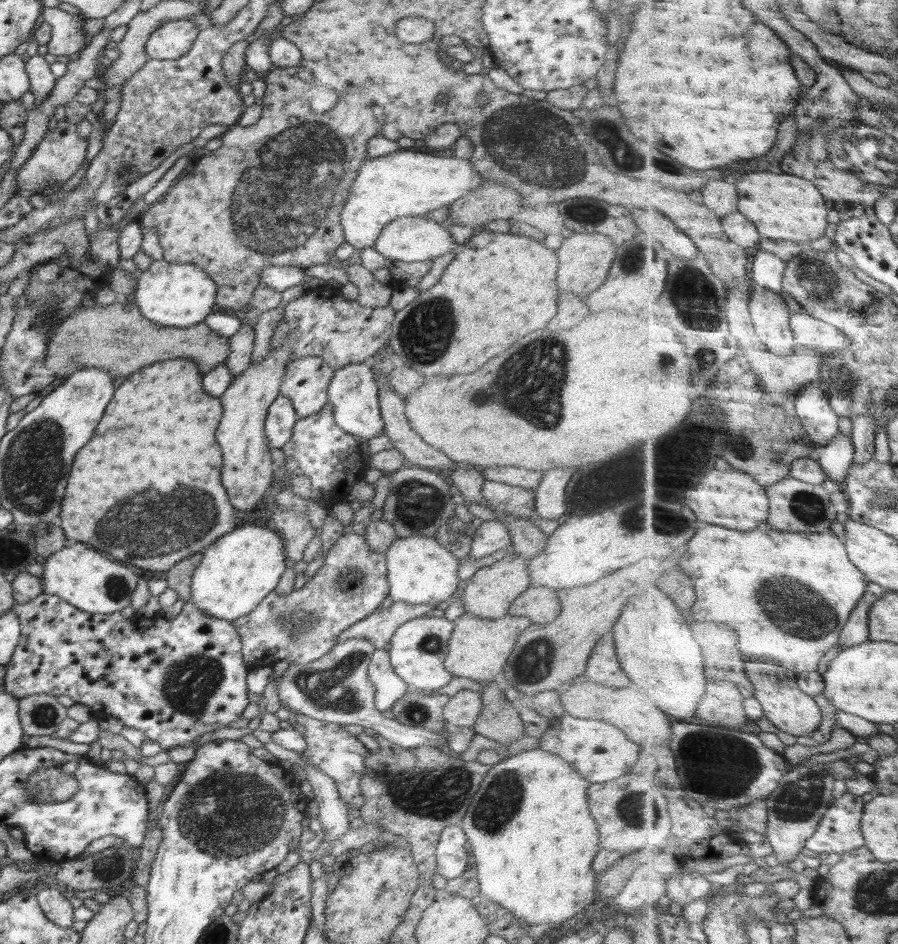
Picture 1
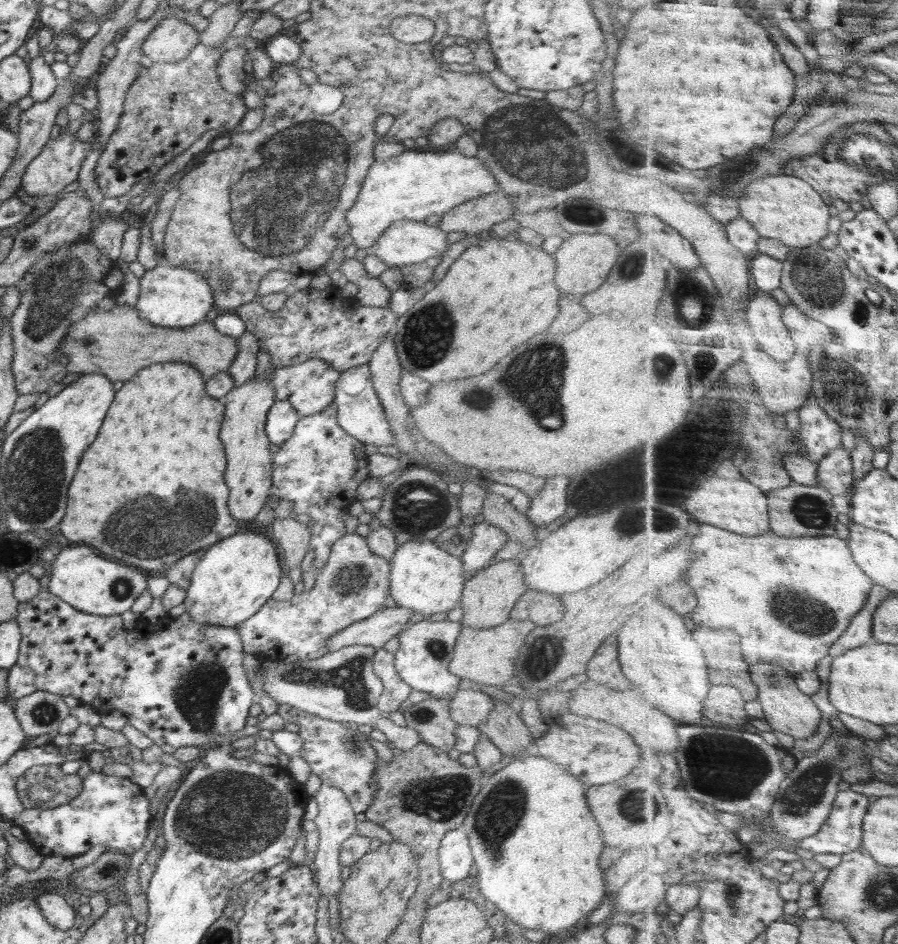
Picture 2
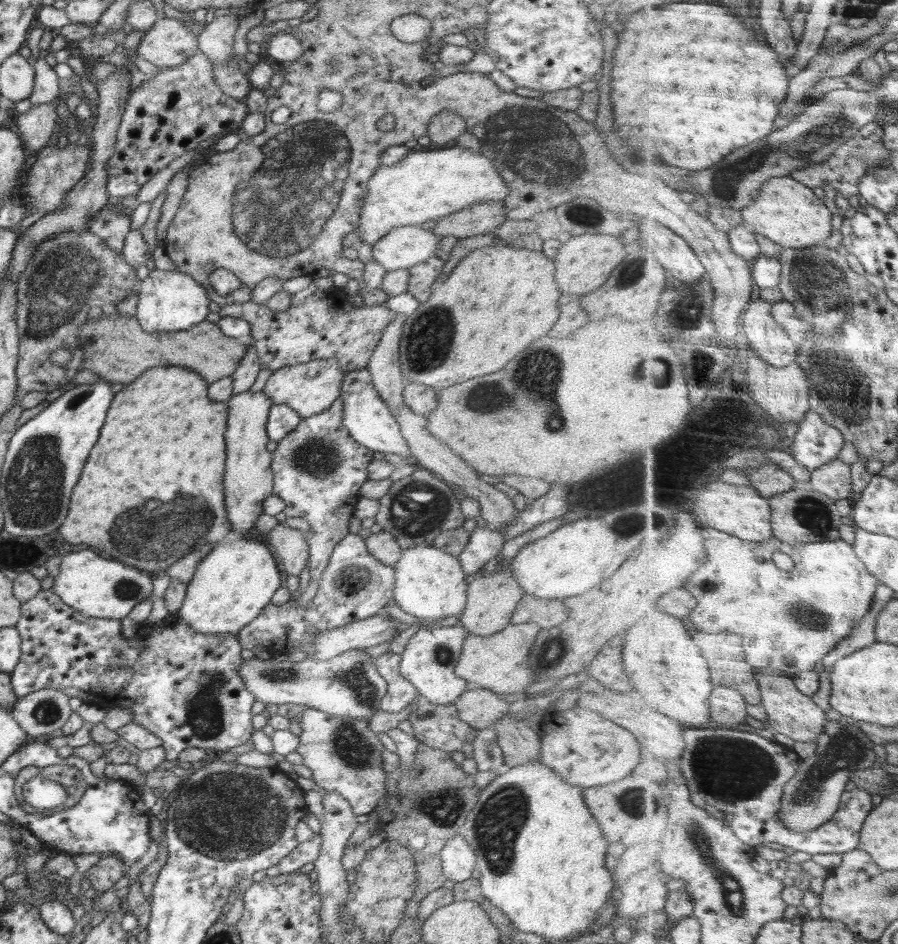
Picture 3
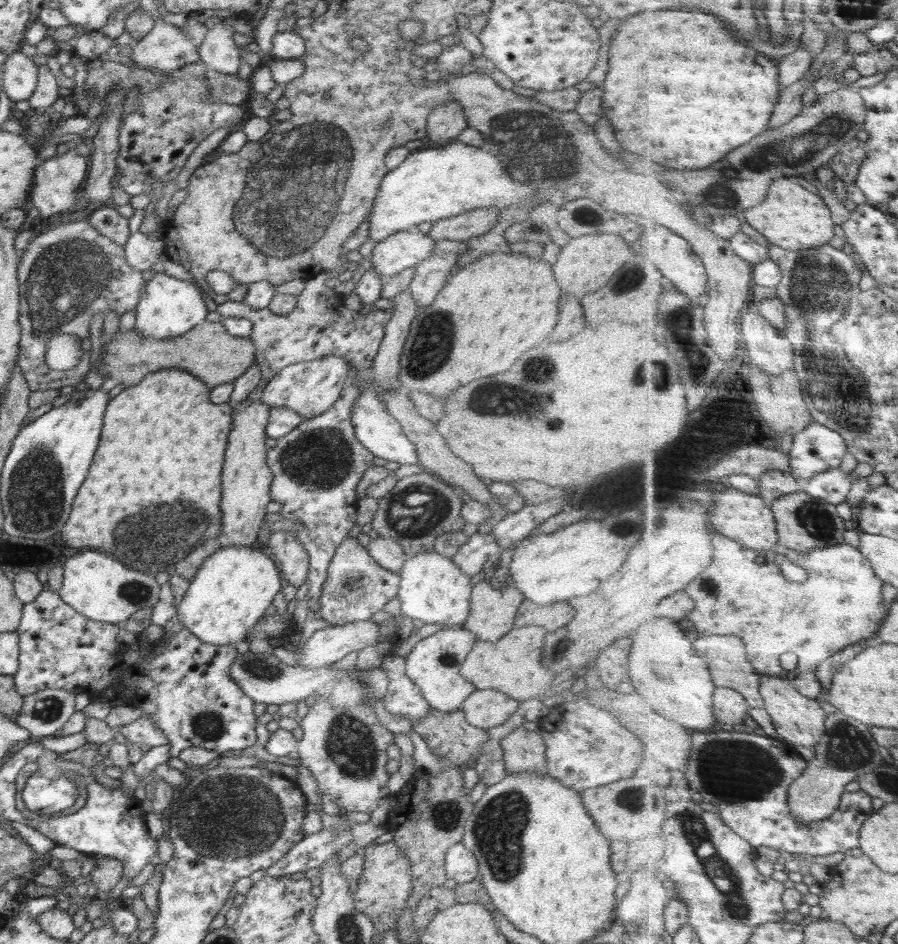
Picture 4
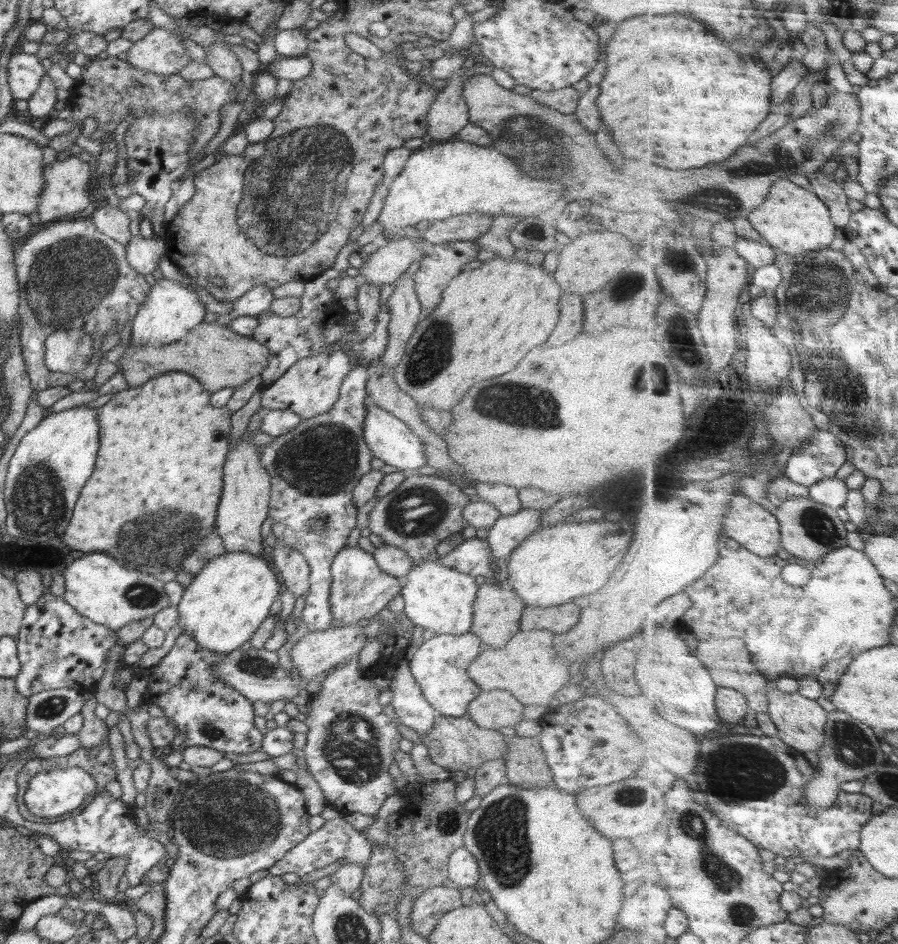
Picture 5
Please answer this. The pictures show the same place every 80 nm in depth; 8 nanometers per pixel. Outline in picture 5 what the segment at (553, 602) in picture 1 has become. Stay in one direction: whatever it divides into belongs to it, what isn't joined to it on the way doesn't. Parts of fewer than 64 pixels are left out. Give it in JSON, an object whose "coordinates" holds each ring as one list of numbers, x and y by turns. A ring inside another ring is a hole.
{"coordinates":[[562,604,552,608,532,608,525,605,519,620,520,631,530,629,546,629,552,632,566,632,580,618,580,608,576,604]]}

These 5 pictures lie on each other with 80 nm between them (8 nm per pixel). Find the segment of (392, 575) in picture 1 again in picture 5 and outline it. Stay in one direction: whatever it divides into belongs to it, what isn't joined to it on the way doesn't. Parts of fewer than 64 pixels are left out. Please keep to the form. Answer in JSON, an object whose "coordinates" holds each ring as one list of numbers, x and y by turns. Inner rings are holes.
{"coordinates":[[439,558,414,562,402,580,400,593,405,602,404,613,414,624,436,635,466,634,472,624,473,604,479,585,478,578,448,568]]}

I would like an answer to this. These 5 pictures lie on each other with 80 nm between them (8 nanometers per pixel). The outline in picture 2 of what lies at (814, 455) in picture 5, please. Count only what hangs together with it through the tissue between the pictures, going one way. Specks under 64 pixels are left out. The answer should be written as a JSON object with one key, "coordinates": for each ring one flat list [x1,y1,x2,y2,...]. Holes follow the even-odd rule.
{"coordinates":[[812,394,808,404,800,410,800,434,803,438,805,457,819,462,830,452,840,448,843,426,830,418,822,406,818,406,817,396]]}

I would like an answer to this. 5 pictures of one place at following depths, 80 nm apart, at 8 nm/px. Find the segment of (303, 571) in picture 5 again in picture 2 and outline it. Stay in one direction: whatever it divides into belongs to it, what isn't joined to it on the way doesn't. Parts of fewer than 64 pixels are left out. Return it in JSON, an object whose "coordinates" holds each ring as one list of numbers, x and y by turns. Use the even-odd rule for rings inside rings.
{"coordinates":[[296,515,276,517,272,534,286,571,300,566,310,549,311,530,306,520]]}

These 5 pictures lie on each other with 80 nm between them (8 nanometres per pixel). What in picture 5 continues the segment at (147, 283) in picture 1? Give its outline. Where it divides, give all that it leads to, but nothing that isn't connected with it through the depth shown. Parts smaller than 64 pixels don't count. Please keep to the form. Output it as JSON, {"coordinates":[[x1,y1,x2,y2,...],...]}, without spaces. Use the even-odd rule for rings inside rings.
{"coordinates":[[160,278,154,286,150,287,146,300,142,302,132,320,131,343,142,348,146,344,164,346,180,342,203,321,205,313,203,304,198,300,198,294,192,292,190,287,172,282,168,278]]}

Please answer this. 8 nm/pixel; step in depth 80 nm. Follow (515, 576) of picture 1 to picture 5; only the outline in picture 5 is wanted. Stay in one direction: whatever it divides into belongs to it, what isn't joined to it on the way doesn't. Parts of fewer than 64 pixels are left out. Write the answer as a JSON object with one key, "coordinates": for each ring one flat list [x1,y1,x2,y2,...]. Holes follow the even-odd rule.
{"coordinates":[[480,580,477,596,474,599,472,624,469,632,478,636,484,647,502,648,514,633,520,631,519,620,525,605,525,602,512,589,506,590,498,587,490,580]]}

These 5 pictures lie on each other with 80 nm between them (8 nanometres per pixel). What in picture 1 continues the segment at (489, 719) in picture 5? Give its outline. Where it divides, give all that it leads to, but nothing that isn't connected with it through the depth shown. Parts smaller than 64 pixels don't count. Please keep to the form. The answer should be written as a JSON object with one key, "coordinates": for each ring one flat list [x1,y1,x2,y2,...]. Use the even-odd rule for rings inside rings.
{"coordinates":[[465,689,449,697,443,708,443,717,454,726,472,727,482,709,481,693]]}

